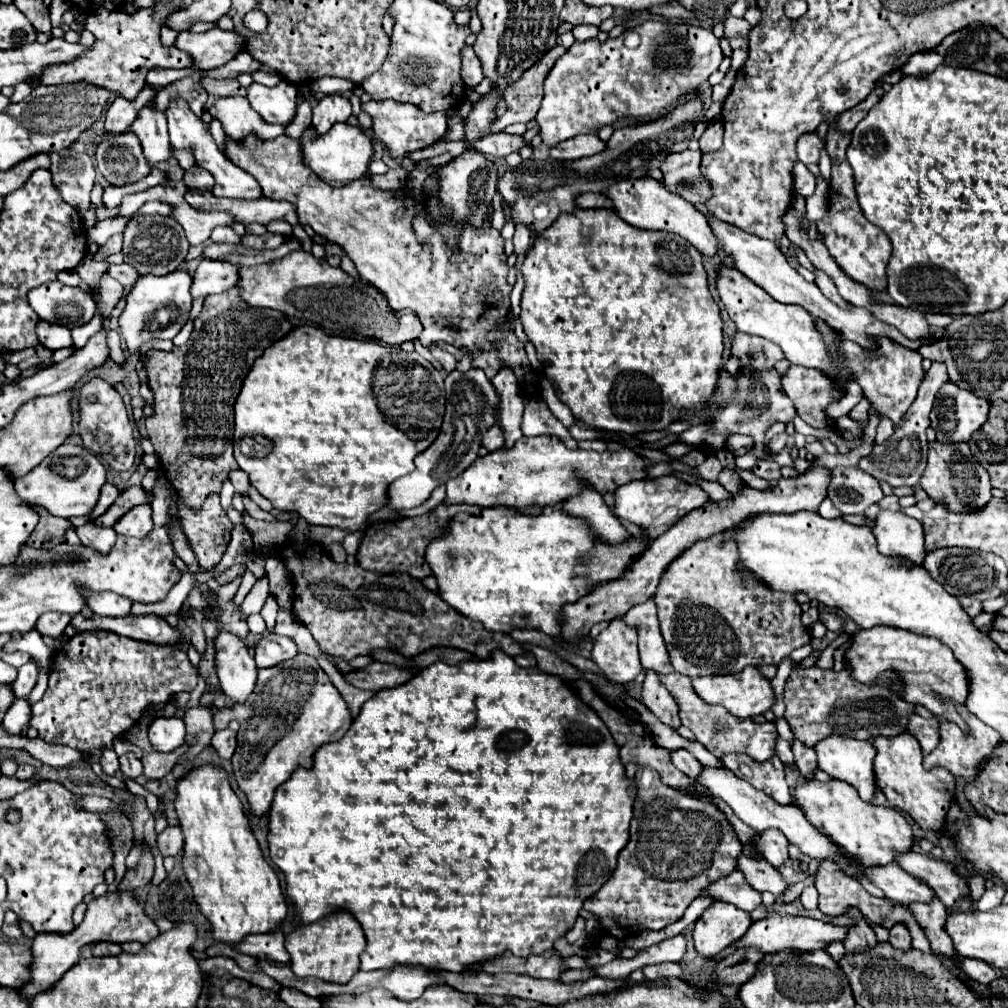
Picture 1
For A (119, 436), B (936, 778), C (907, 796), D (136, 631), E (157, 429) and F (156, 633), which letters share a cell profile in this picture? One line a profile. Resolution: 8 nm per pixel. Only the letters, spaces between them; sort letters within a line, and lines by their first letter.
A
B C
D F
E

